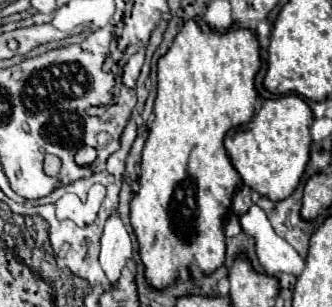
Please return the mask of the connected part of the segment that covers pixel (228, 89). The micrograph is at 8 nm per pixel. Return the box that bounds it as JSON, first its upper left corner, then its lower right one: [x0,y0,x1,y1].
[130,17,260,289]

